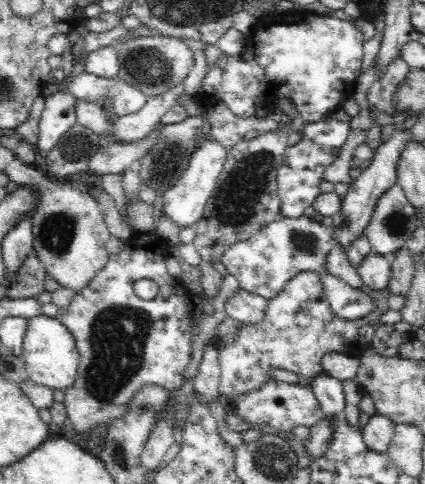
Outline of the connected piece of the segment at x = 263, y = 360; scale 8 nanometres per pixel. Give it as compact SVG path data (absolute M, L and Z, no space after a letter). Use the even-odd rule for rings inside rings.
M303 270L297 272L291 280L272 299L268 299L267 316L261 324L243 325L240 324L237 334L237 342L229 344L229 346L215 346L218 350L218 361L220 364L220 382L218 386L219 394L223 396L239 396L245 392L255 390L257 386L261 386L263 382L267 382L271 378L271 368L281 368L281 370L291 370L301 378L301 380L309 381L313 374L319 372L322 368L322 356L330 352L342 352L343 354L357 357L363 354L372 346L372 338L375 331L383 325L381 317L387 313L389 308L389 297L394 294L388 289L370 291L372 300L376 302L376 309L373 314L365 316L363 320L342 320L332 313L328 298L322 286L322 280L318 272L312 270Z

